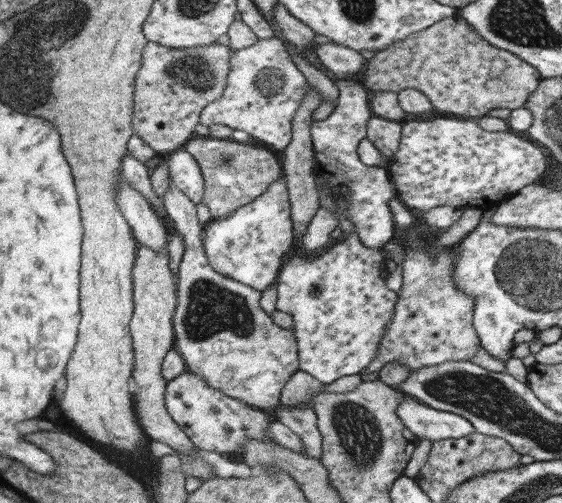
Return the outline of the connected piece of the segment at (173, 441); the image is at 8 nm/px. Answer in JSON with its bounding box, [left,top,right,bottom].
[131,244,216,484]

